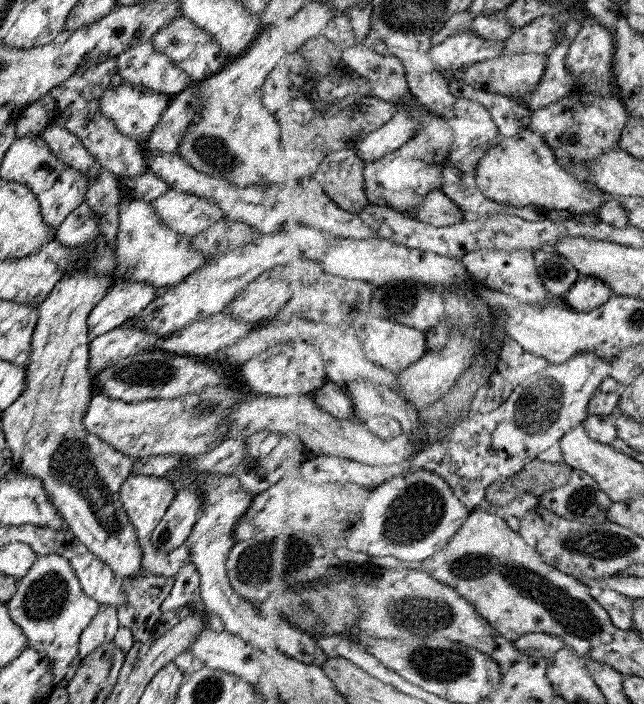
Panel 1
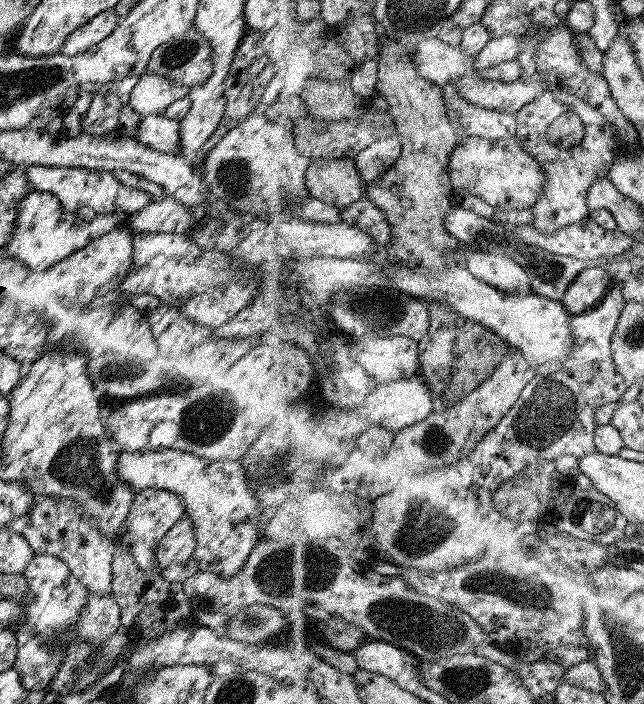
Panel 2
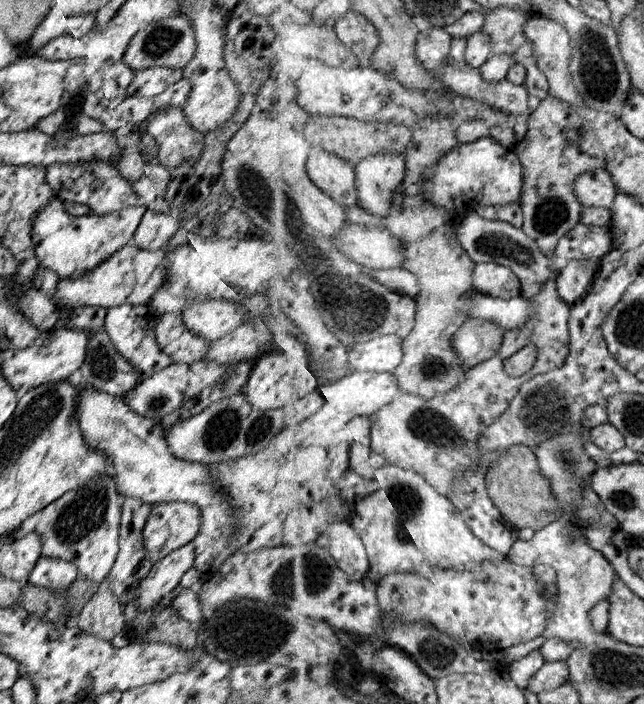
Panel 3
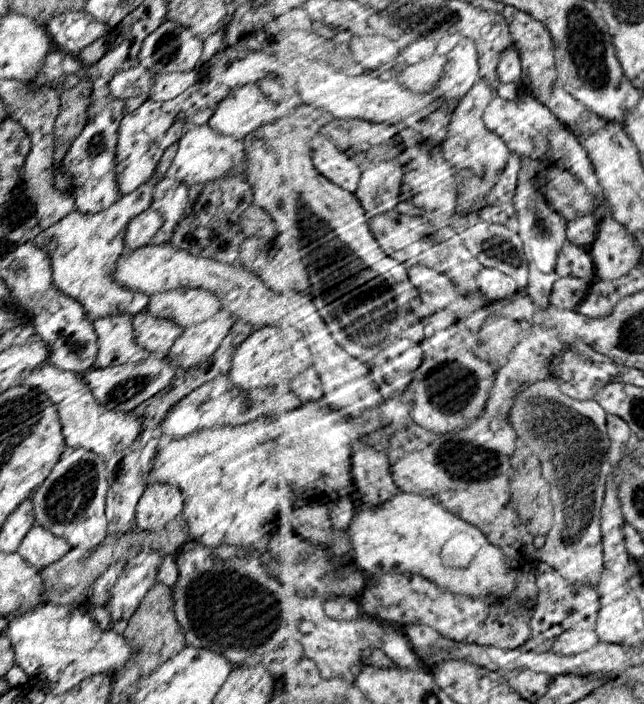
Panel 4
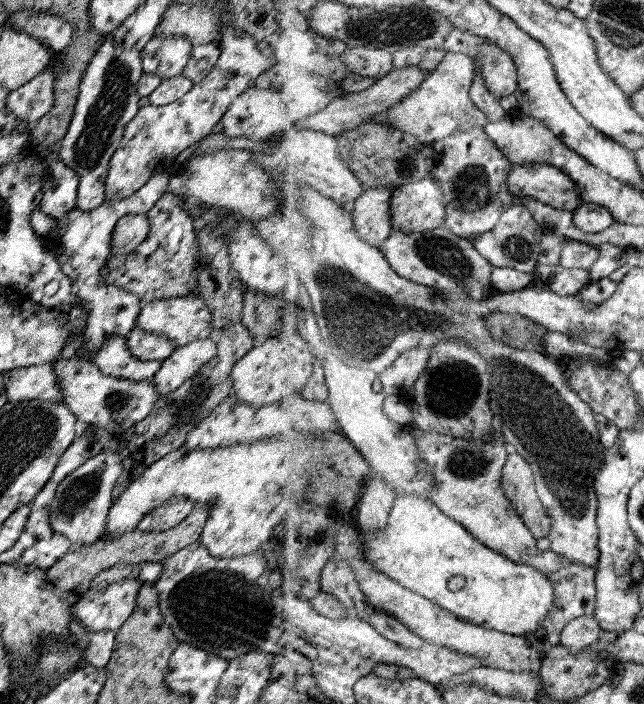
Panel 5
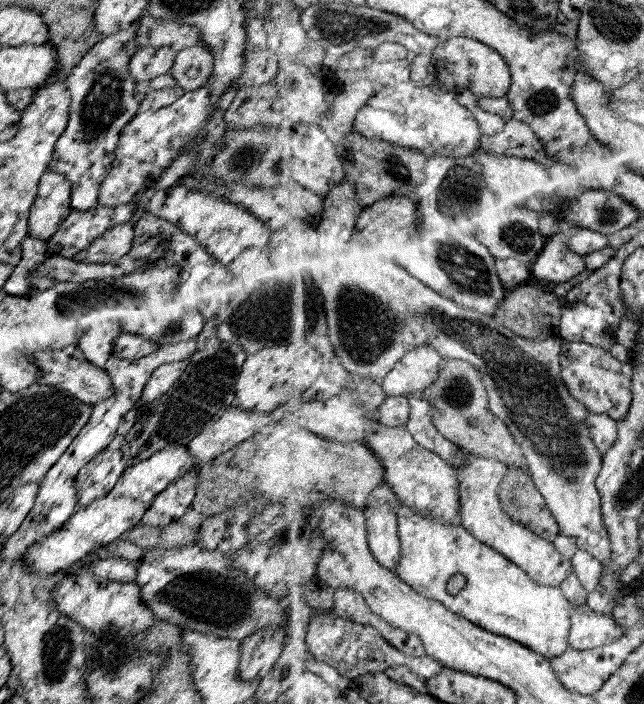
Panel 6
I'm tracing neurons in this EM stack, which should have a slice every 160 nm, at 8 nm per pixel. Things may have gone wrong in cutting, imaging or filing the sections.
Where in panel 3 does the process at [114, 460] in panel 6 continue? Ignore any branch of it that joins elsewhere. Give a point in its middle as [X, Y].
[82, 526]

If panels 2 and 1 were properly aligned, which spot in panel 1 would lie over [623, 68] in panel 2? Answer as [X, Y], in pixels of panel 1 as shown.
[631, 72]

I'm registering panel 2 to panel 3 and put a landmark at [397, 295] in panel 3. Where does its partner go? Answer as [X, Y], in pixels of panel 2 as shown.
[404, 291]

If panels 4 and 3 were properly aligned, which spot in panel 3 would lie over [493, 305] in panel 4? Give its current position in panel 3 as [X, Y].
[491, 298]

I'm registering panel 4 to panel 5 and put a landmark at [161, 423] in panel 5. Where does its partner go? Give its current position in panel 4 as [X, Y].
[151, 413]

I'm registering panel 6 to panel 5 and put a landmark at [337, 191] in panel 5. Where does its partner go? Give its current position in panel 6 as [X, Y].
[332, 194]

